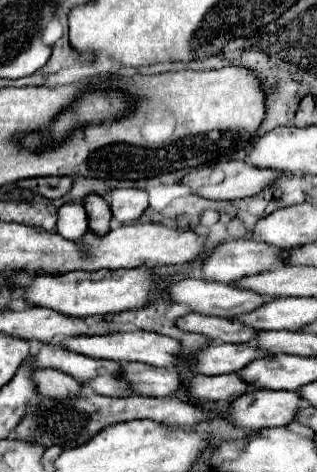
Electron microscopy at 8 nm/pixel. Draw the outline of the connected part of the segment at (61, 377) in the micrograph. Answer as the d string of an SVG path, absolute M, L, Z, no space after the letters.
M38 370L34 380L38 392L46 398L76 398L82 394L82 386L72 376L58 370Z

